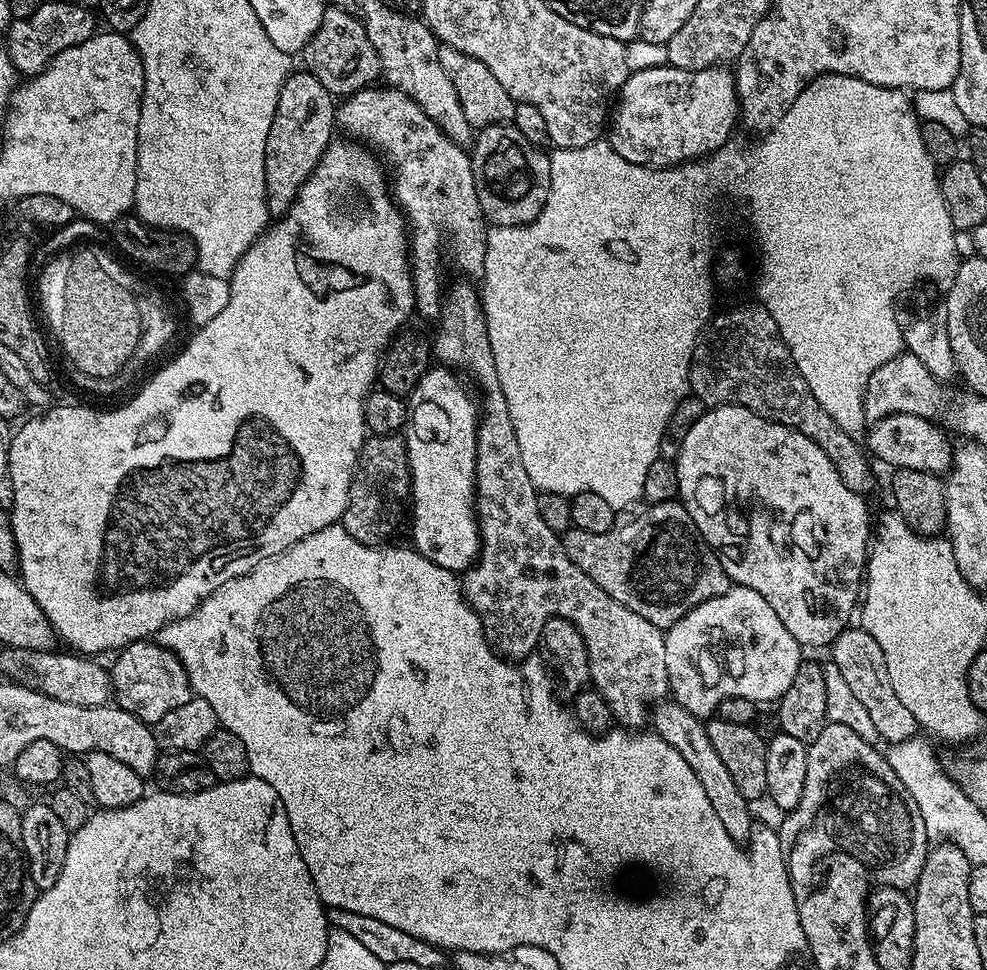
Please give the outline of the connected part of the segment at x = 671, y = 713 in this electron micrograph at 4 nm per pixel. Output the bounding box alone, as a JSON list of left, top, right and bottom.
[650,700,752,845]

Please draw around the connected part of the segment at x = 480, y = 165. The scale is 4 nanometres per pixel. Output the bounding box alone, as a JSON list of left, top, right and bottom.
[470,123,550,228]

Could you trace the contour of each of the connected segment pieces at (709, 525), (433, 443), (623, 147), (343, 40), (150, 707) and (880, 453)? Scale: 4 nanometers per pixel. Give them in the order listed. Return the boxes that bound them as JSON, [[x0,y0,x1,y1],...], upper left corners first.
[[675,404,870,648],[403,367,480,574],[606,66,738,168],[302,6,382,98],[110,639,194,726],[867,414,954,474]]

